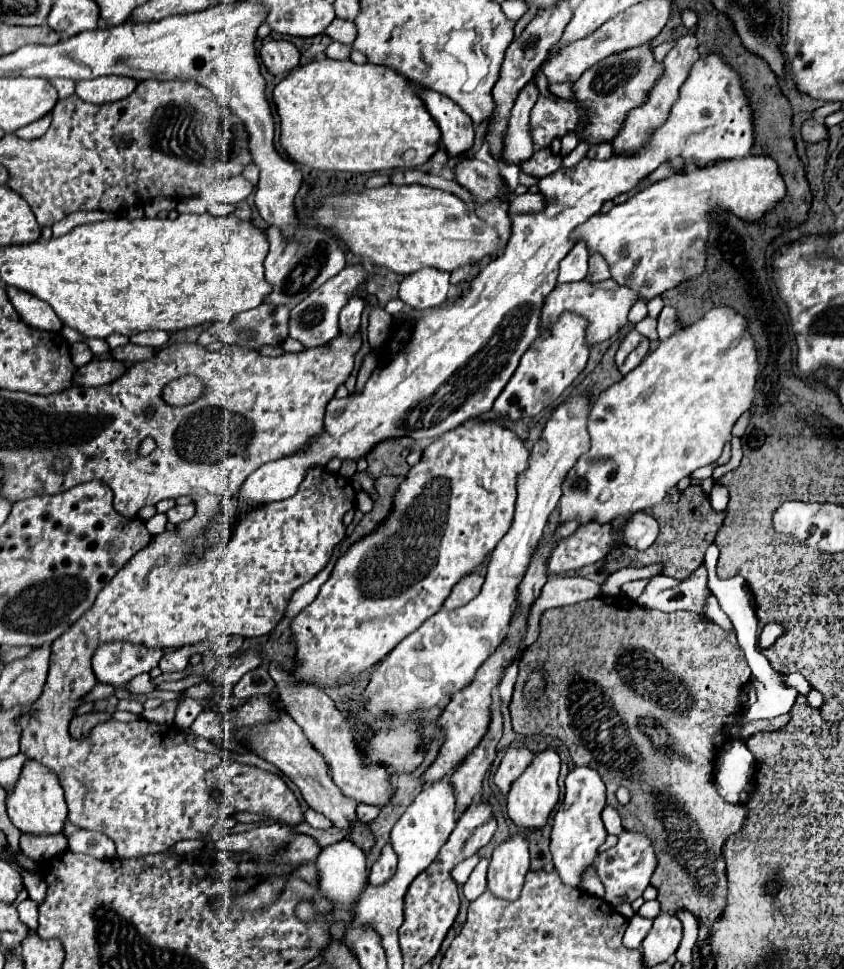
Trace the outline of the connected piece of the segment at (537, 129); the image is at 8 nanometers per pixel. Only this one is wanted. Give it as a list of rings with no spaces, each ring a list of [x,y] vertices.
[[[539,96],[531,110],[531,140],[537,146],[549,146],[555,136],[561,138],[565,132],[577,130],[579,116],[575,108],[577,102]]]

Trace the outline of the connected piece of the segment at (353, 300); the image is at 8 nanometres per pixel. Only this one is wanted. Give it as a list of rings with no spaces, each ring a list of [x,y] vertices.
[[[357,294],[349,296],[347,304],[343,306],[343,310],[341,310],[341,314],[339,314],[339,326],[341,326],[343,332],[353,334],[353,332],[359,328],[359,318],[361,318],[363,306],[365,306],[365,304],[363,304],[363,300],[361,300]]]

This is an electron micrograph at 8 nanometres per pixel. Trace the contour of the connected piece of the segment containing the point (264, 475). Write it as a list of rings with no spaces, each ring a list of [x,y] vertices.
[[[717,54],[697,60],[669,120],[655,130],[655,136],[643,150],[633,156],[613,156],[605,162],[583,158],[573,168],[559,168],[555,174],[541,178],[537,186],[549,204],[537,214],[511,214],[513,234],[505,254],[491,260],[471,280],[469,292],[455,304],[423,314],[413,330],[409,348],[385,368],[373,370],[361,394],[351,394],[343,400],[331,398],[325,412],[325,432],[305,452],[257,468],[245,480],[237,500],[227,502],[219,518],[209,524],[207,534],[195,540],[195,548],[227,540],[241,510],[295,494],[305,470],[313,464],[325,466],[333,456],[357,460],[377,442],[393,436],[411,436],[415,440],[439,438],[463,422],[489,412],[517,370],[521,356],[539,336],[537,326],[543,300],[557,284],[559,262],[573,248],[569,240],[571,230],[583,224],[589,214],[597,214],[605,200],[613,200],[621,192],[629,194],[641,178],[665,160],[673,162],[677,172],[685,172],[687,164],[701,168],[713,160],[745,158],[751,146],[753,116],[739,76]]]

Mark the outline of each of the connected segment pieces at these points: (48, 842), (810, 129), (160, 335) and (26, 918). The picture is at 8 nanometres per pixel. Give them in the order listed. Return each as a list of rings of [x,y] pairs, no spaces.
[[[22,834],[20,848],[23,854],[35,861],[49,860],[68,849],[67,838],[63,834],[57,836],[29,836]]]
[[[805,120],[801,126],[801,138],[805,142],[819,142],[823,138],[827,138],[827,128],[823,124],[817,124],[815,120]]]
[[[151,330],[151,332],[143,332],[143,334],[135,334],[129,338],[133,344],[141,344],[141,346],[151,346],[151,348],[161,348],[167,344],[169,334],[161,332],[161,330]]]
[[[27,898],[17,904],[17,912],[19,912],[19,920],[29,928],[29,932],[35,932],[37,930],[37,902]]]

